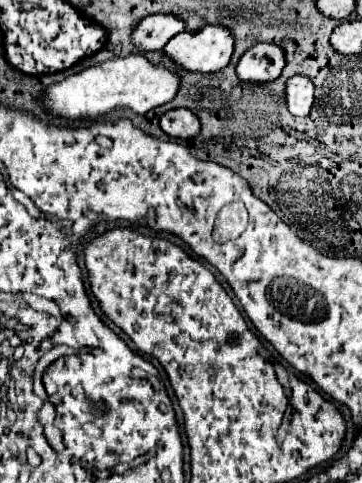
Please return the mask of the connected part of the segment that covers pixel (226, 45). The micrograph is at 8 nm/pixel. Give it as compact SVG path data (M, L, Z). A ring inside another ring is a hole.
M204 26L196 32L180 32L164 46L164 52L178 66L204 74L226 68L232 50L234 36L222 26Z

